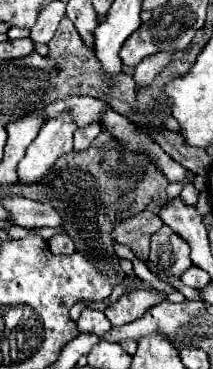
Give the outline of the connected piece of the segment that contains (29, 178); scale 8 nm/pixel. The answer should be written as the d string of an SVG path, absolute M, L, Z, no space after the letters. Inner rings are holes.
M68 114L56 120L46 120L44 128L40 128L36 140L32 140L32 144L26 150L26 156L18 164L20 184L40 182L48 168L52 168L52 164L60 156L72 152L74 130L76 124L72 124L72 118Z

